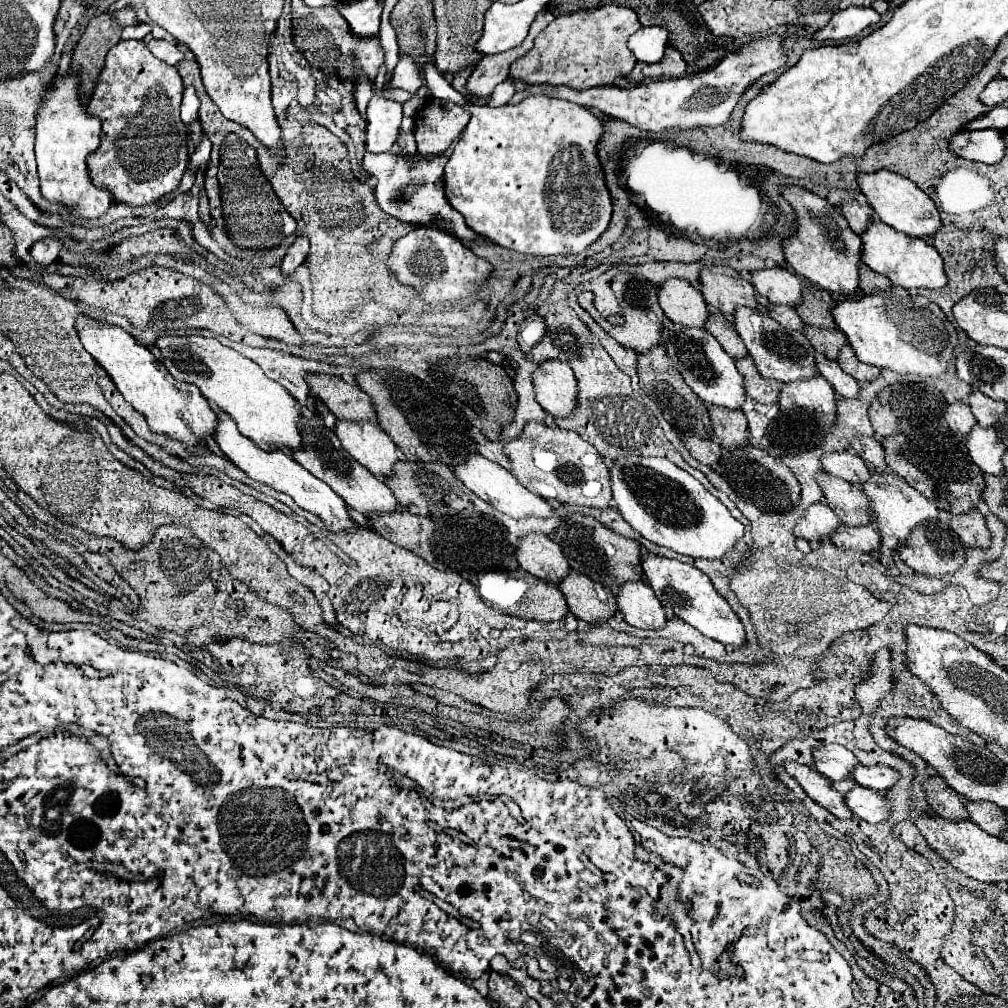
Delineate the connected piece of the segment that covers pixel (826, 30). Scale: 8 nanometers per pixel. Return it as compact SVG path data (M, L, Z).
M848 7L844 11L838 11L830 23L822 29L818 29L812 39L824 41L824 39L852 39L856 37L862 29L866 29L872 23L880 21L880 13L876 13L872 7Z

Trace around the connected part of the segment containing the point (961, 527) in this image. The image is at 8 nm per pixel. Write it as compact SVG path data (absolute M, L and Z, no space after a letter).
M972 509L968 513L958 513L958 515L952 513L950 527L960 537L960 541L968 547L984 549L990 545L990 533L986 529L986 521L980 509Z

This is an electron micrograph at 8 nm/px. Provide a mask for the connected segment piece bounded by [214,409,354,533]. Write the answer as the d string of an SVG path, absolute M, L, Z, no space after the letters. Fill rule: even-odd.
M216 409L216 429L214 429L214 441L220 447L220 451L228 457L228 461L232 461L238 469L242 469L244 473L248 473L252 479L266 483L270 487L274 487L276 491L282 491L286 495L290 495L294 499L294 503L300 509L306 509L314 515L318 515L328 531L332 533L340 533L342 529L348 529L354 525L352 517L346 513L346 503L342 497L334 495L334 491L330 491L330 487L326 483L322 483L318 477L314 477L310 471L306 471L300 463L296 463L290 453L282 451L282 449L262 449L258 443L254 443L248 437L242 437L240 431L236 429L236 423L232 421L230 415L226 415L224 411Z

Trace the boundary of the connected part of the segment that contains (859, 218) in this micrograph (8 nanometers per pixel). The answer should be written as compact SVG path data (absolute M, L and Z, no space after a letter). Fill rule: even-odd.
M850 199L850 201L842 203L842 215L848 219L848 225L860 235L864 231L866 221L870 223L874 211L870 209L870 205L860 203L858 199Z

